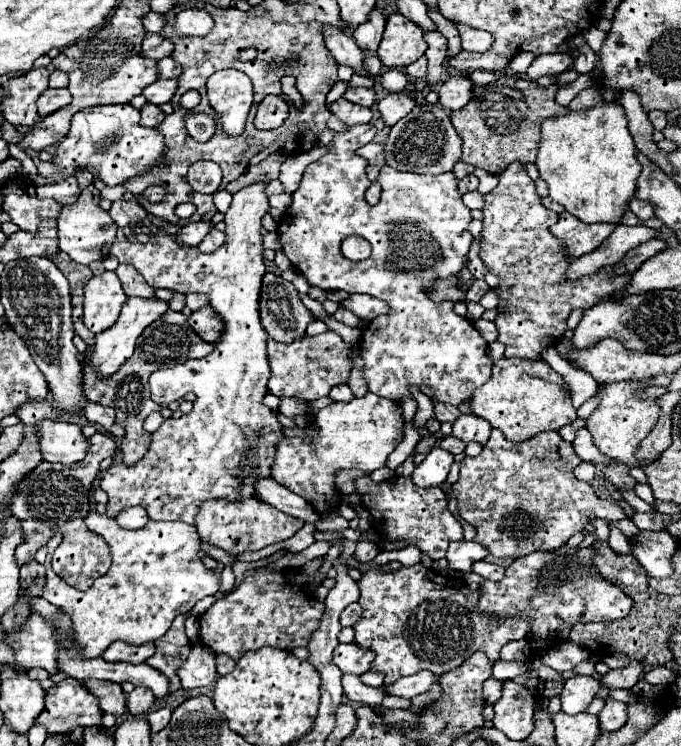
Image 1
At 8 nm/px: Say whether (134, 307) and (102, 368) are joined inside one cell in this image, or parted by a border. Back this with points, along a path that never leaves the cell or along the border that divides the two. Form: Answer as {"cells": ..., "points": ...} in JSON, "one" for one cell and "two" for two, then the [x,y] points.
{"cells":"one","points":[[115,354]]}

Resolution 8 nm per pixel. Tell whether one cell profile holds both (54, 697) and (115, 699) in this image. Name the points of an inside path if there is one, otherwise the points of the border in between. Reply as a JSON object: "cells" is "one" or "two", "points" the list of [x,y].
{"cells":"two","points":[[84,681],[86,689],[92,691],[92,693],[95,694],[95,696],[98,698],[99,708],[104,713]]}

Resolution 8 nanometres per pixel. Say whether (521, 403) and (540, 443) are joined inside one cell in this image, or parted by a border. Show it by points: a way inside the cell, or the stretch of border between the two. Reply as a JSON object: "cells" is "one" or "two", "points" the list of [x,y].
{"cells":"two","points":[[492,428],[498,428],[513,442],[528,440],[542,431],[557,431]]}

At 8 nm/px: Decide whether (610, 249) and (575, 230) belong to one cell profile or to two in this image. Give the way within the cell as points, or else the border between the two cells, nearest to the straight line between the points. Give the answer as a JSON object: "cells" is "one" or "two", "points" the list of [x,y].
{"cells":"two","points":[[572,259],[580,258],[596,250],[605,241],[605,238],[612,234],[618,223]]}

